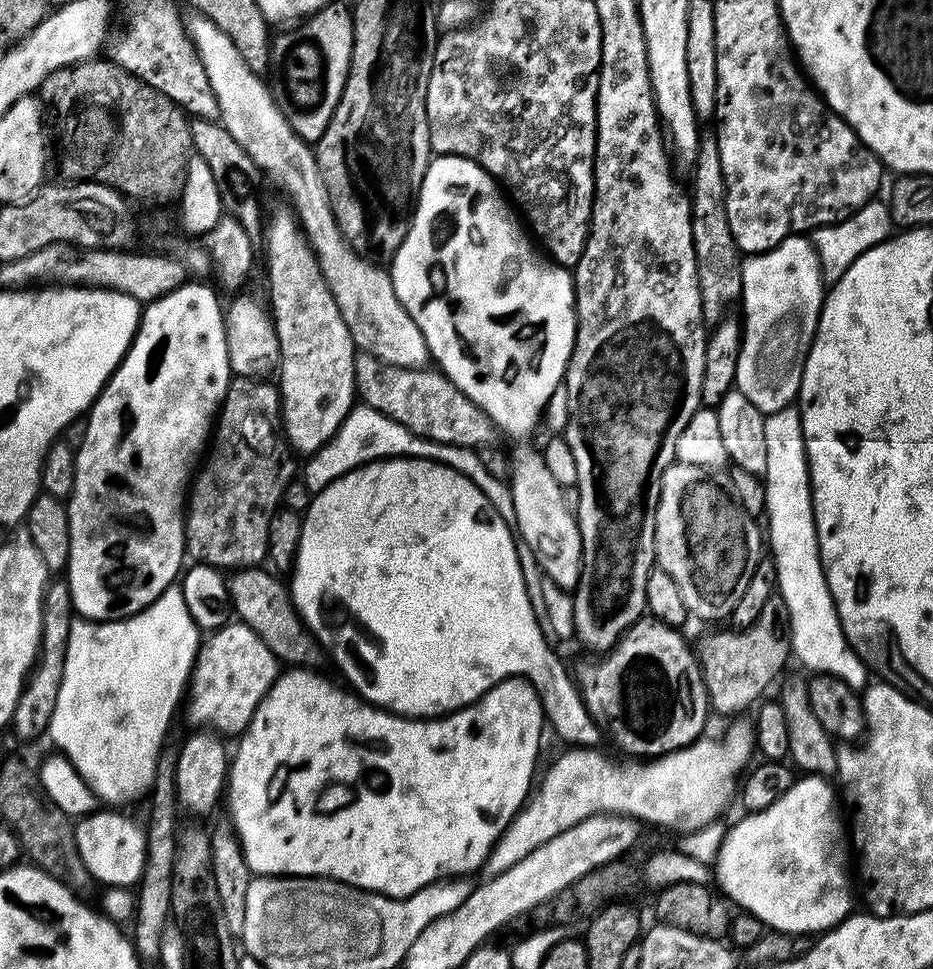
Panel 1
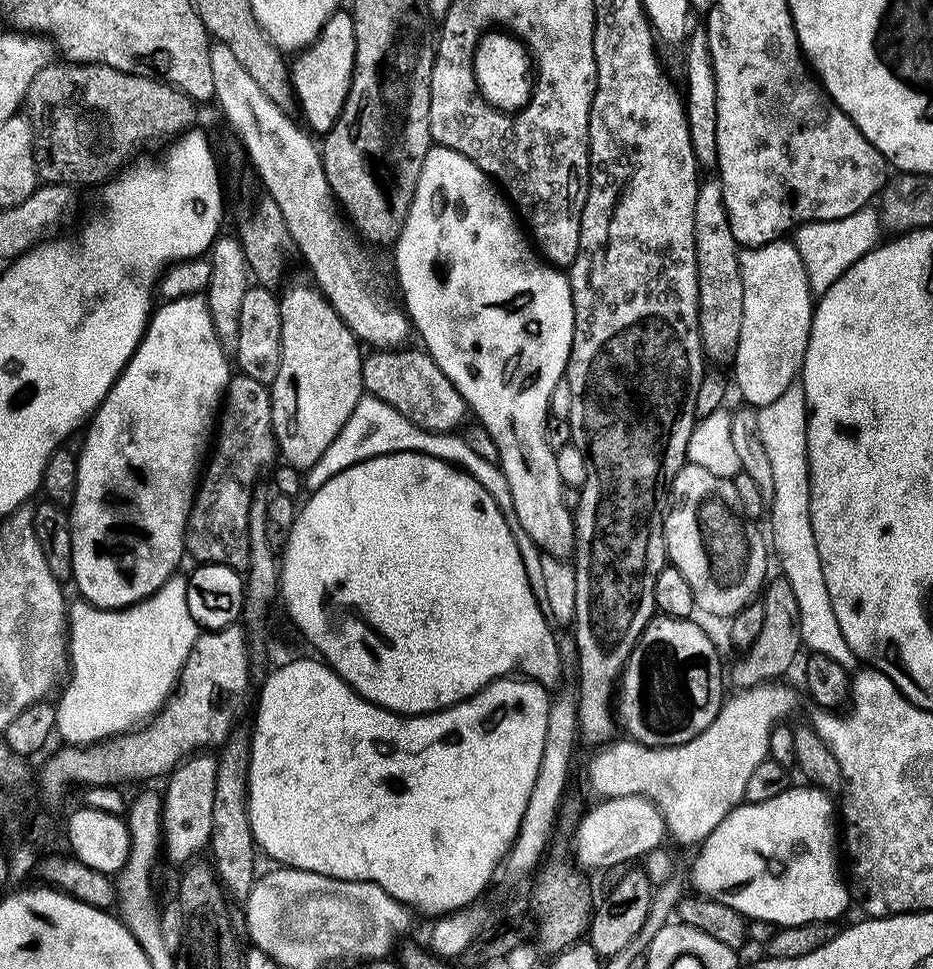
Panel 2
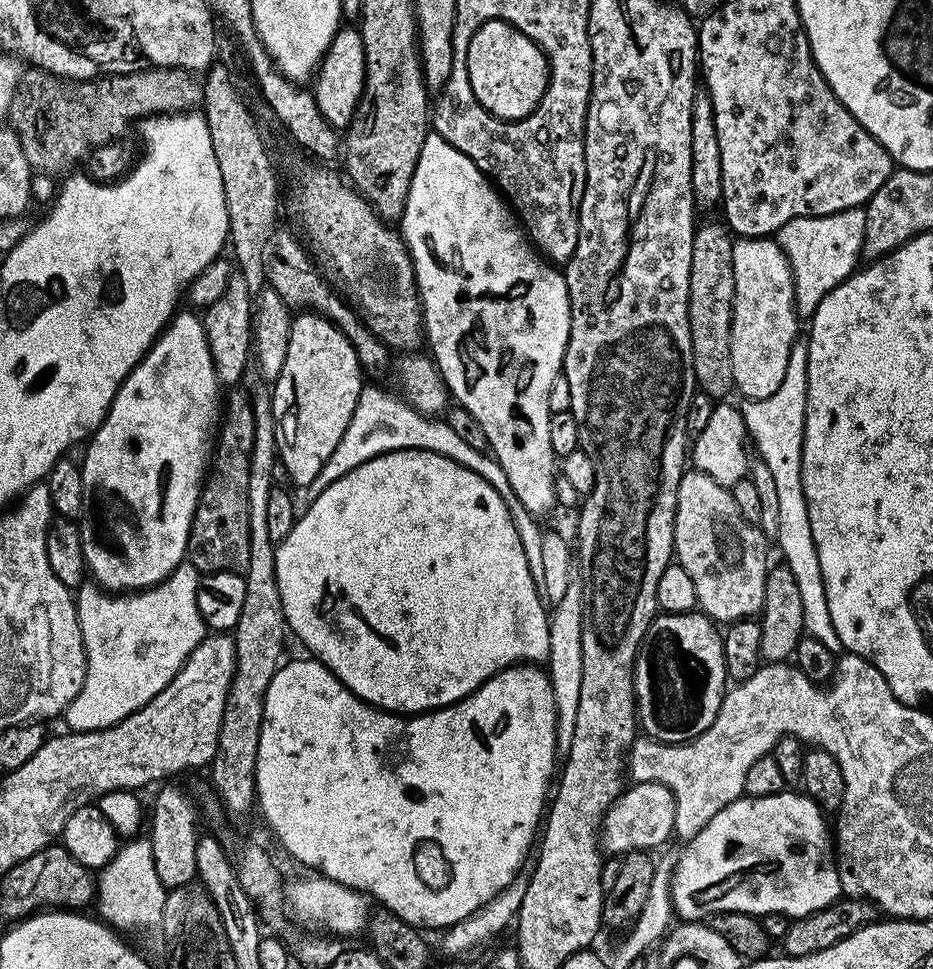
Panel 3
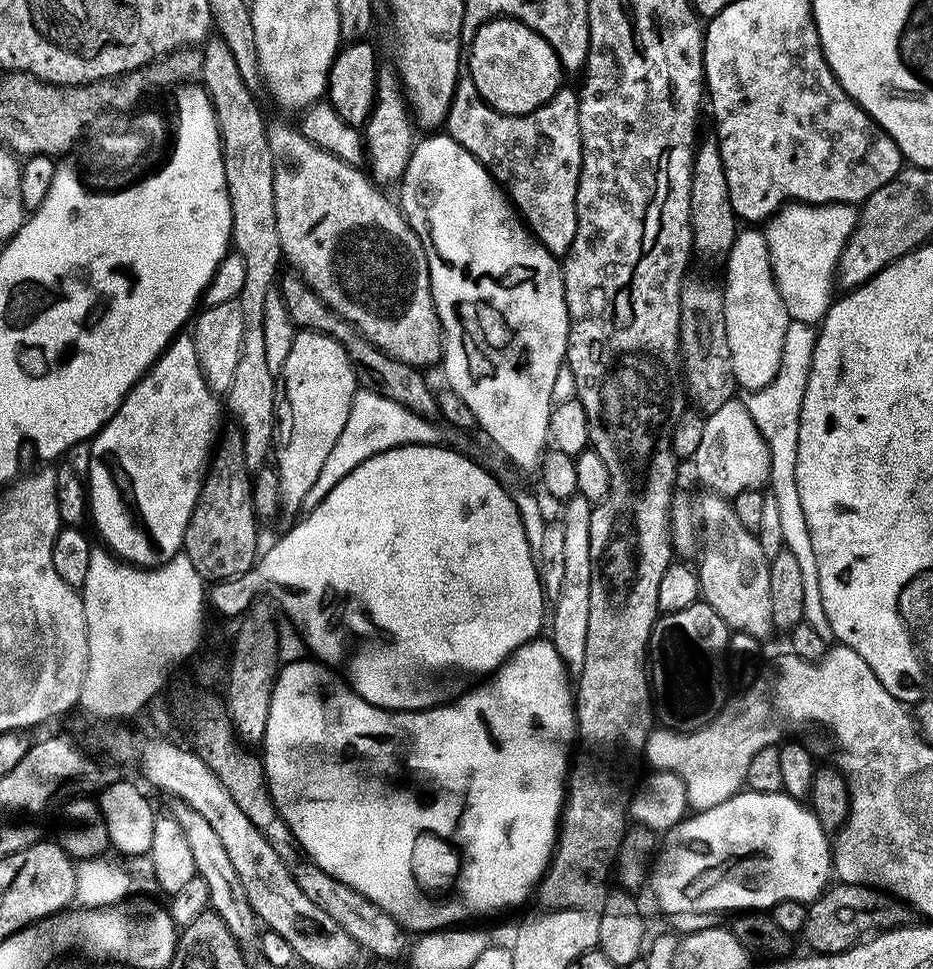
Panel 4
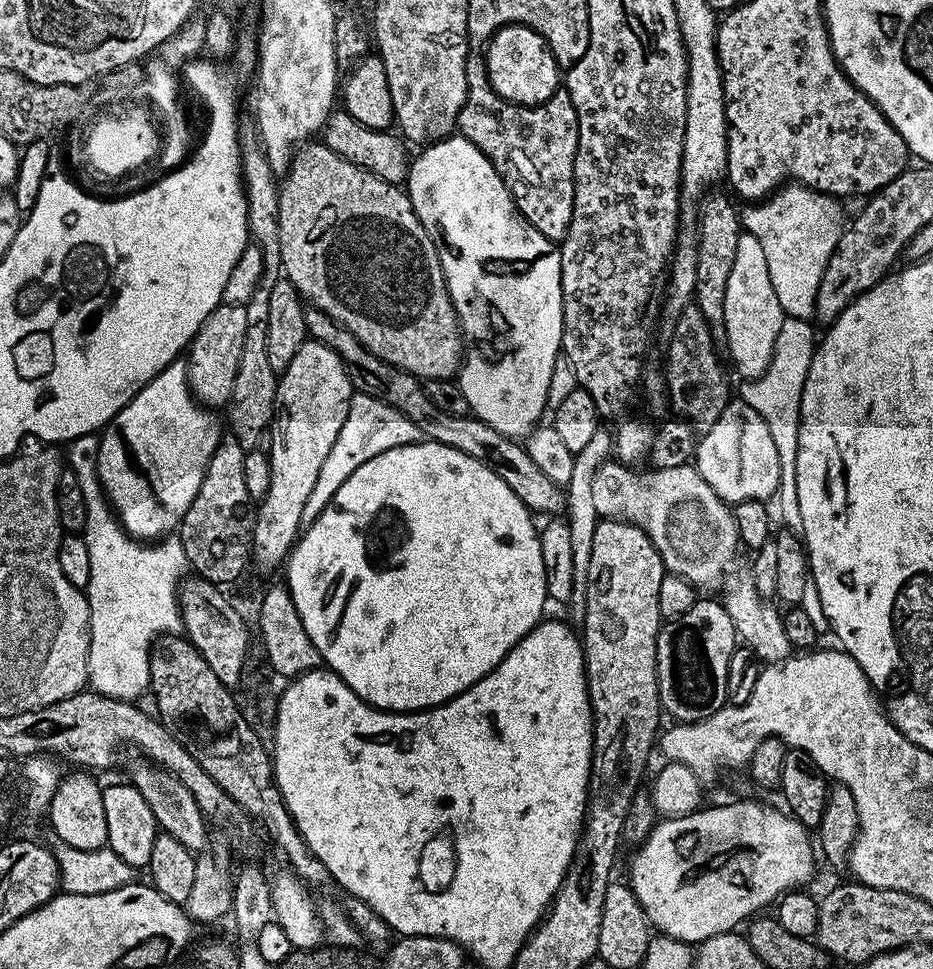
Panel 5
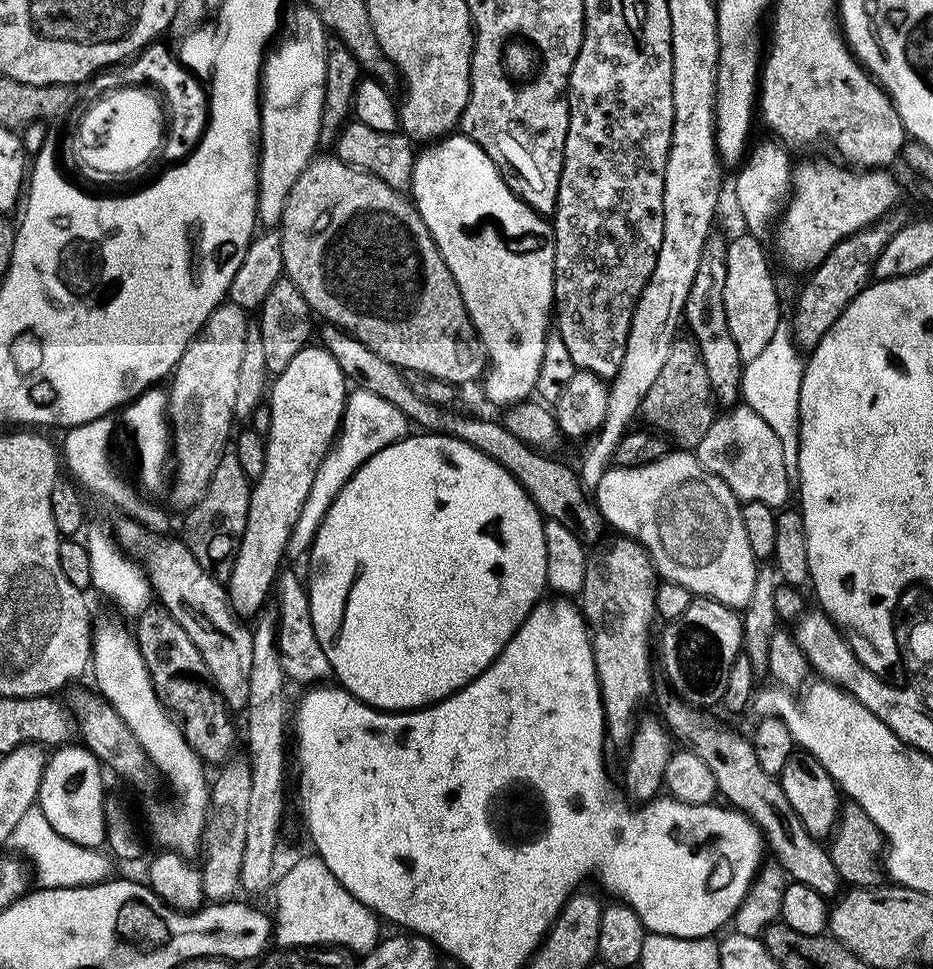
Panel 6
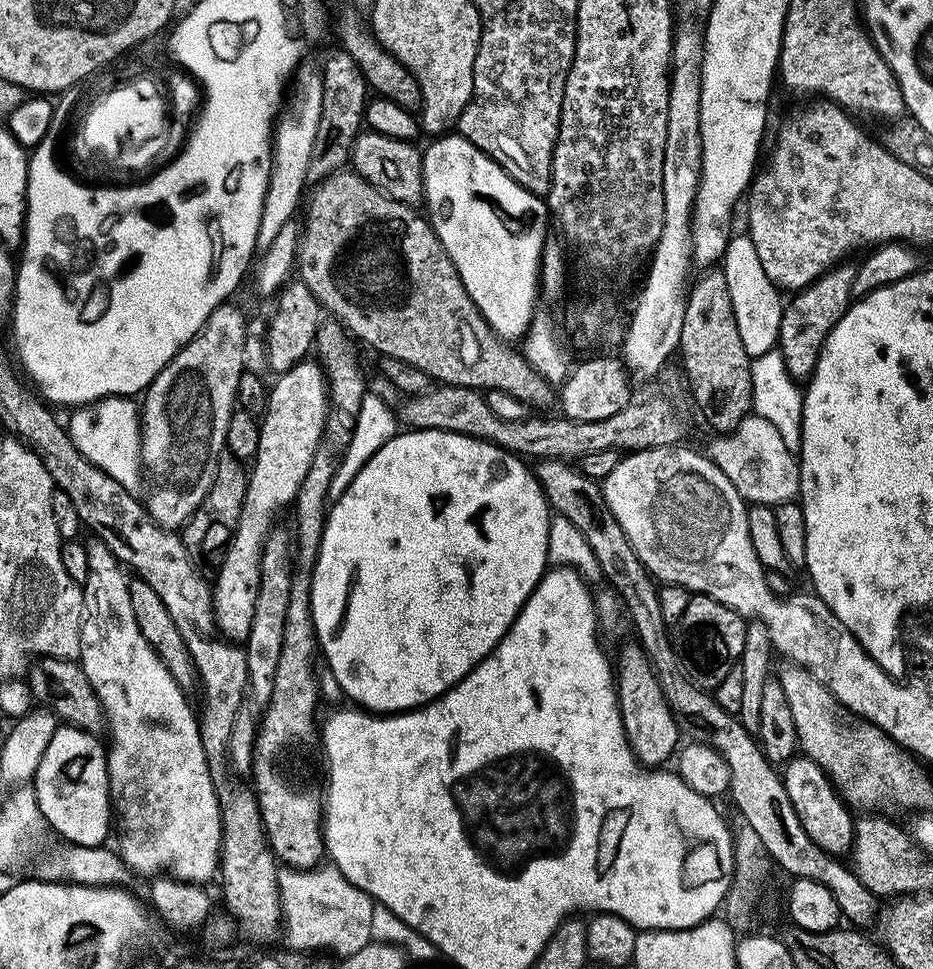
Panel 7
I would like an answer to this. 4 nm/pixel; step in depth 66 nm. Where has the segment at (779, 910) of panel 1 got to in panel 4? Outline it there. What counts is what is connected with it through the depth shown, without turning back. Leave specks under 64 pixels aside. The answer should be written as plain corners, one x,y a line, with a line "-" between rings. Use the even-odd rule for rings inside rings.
741,790
726,802
714,806
705,812
696,812
675,824
670,831
663,837
662,843
658,848
658,855
654,860
654,867
650,872
650,888
656,895
656,904
668,916
676,916
676,924
684,928
685,933
696,932
702,928
709,927
708,916
716,916
719,912
732,912
731,914
743,914
749,910
771,910
778,903
790,902
807,905
829,887
830,881
834,876
834,852
830,847
829,833
822,830
818,818
813,814
811,807
807,803
795,800
787,792
781,790
774,794
758,794

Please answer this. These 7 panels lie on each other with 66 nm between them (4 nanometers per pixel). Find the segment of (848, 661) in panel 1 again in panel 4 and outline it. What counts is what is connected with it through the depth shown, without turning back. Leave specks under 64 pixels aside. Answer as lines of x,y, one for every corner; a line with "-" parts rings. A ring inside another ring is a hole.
789,320
786,326
786,342
783,343
782,348
782,362
778,366
778,374
774,376
774,382
756,392
747,393
743,397
743,402
769,448
770,490
774,494
774,498
778,498
778,523
782,525
784,546
786,551
794,554
794,558
797,559
798,566
802,570
802,583
804,583
806,597
804,620
810,626
814,626
814,630
818,630
818,634
823,640
831,641
833,634
830,618
826,618
826,606
822,606
822,590
818,586
818,561
814,559
814,545
810,542
810,530
806,530
806,514
802,514
802,501
798,498
798,478
794,478
794,470
798,466
798,426
802,414
802,398
806,398
806,382
810,382
810,366
814,358
817,335
817,329
813,325

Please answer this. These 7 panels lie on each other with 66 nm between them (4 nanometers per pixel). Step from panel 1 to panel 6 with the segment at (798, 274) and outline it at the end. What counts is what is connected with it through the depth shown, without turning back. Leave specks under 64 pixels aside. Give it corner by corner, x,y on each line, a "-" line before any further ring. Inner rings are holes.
743,234
737,240
728,240
726,254
726,322
730,322
730,334
738,346
740,359
747,362
758,358
774,330
782,323
780,300
776,297
776,284
768,269
768,256
759,239
751,234

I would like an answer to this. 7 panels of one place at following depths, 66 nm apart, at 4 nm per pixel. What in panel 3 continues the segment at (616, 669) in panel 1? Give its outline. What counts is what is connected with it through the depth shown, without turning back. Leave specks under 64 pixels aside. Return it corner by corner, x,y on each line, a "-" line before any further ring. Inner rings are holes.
699,610
660,614
648,627
640,643
640,653
636,655
638,670
632,674
636,718
643,735
663,744
685,744
687,740
698,738
714,722
714,718
718,718
730,679
724,661
723,639
719,631
716,633
716,628
714,621

